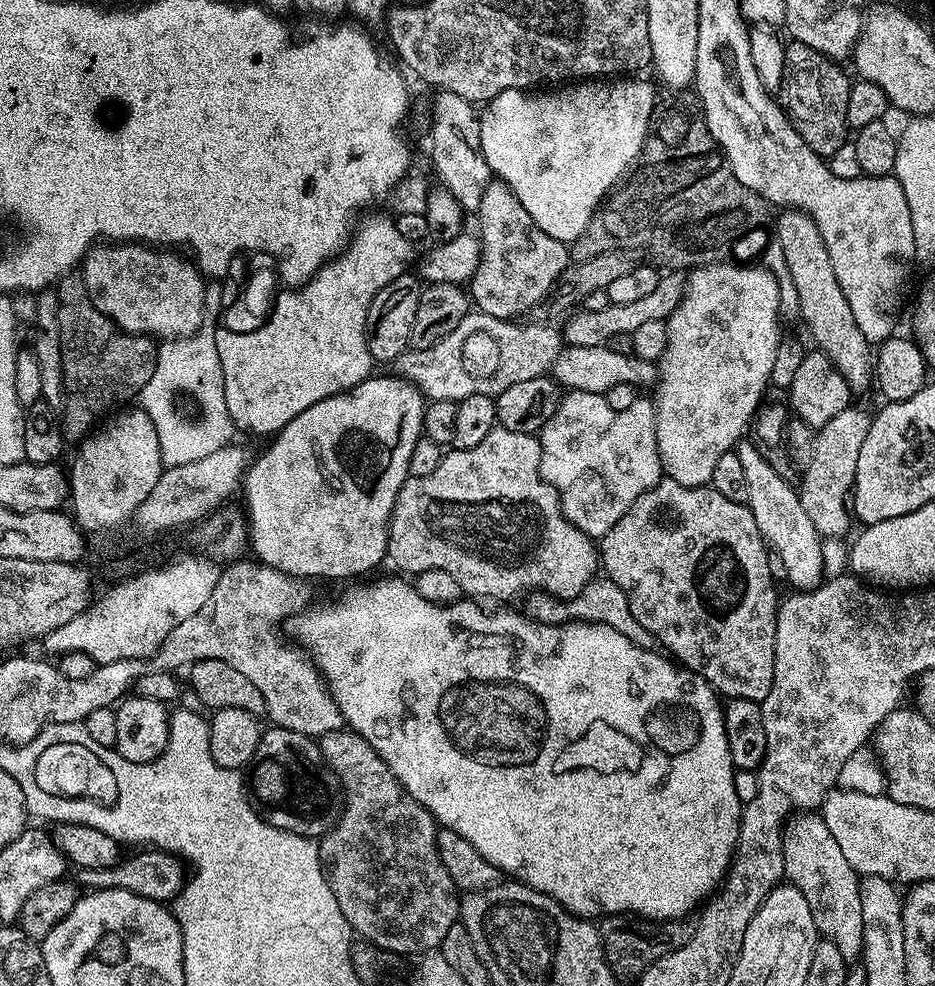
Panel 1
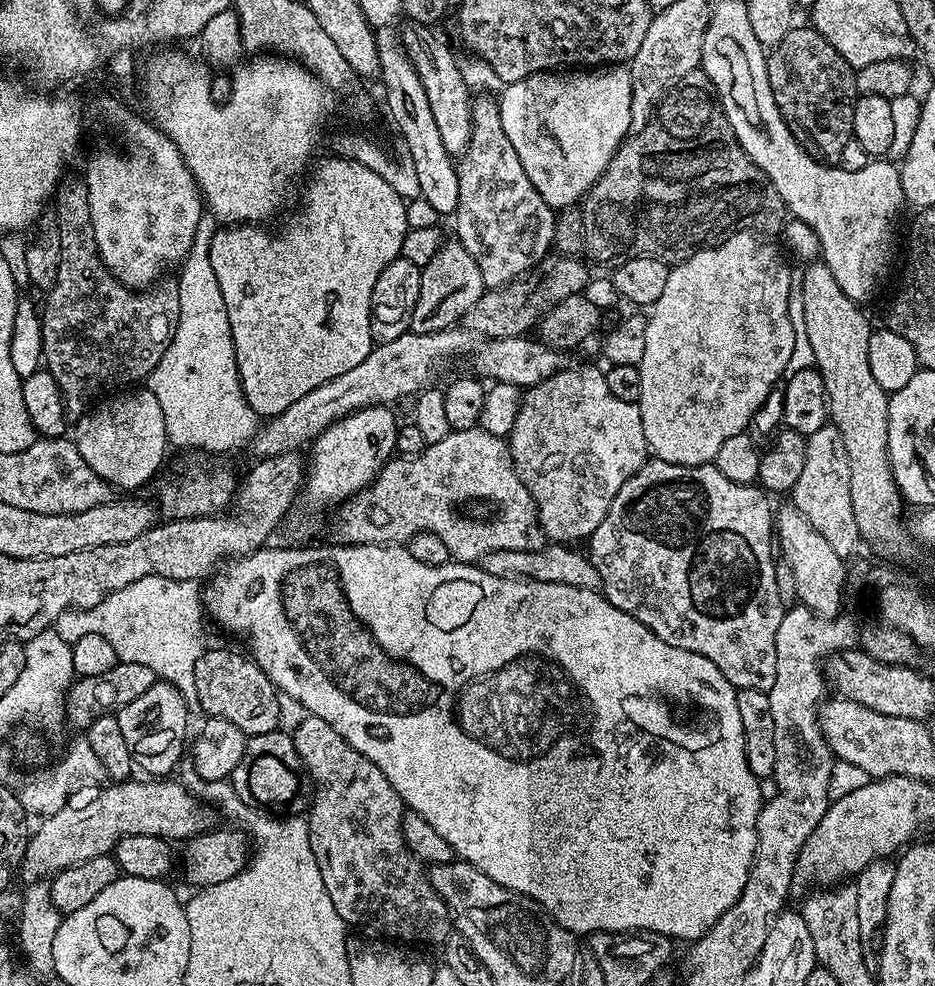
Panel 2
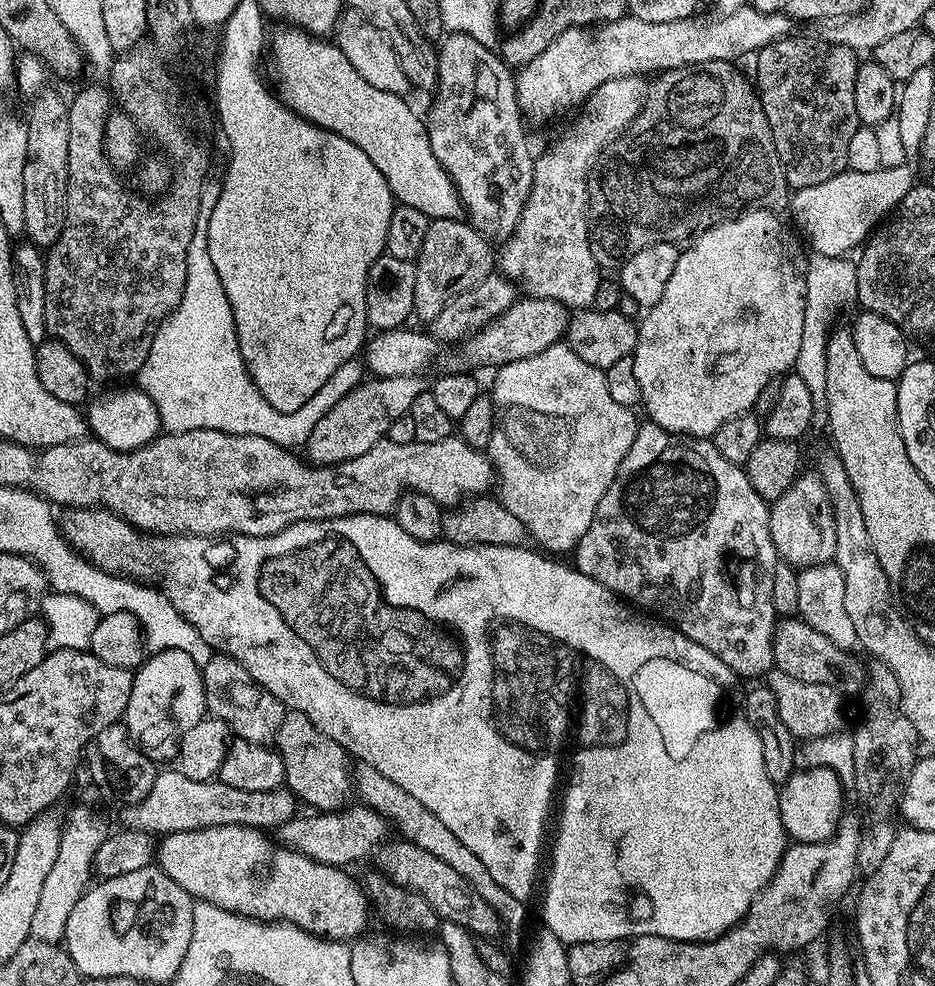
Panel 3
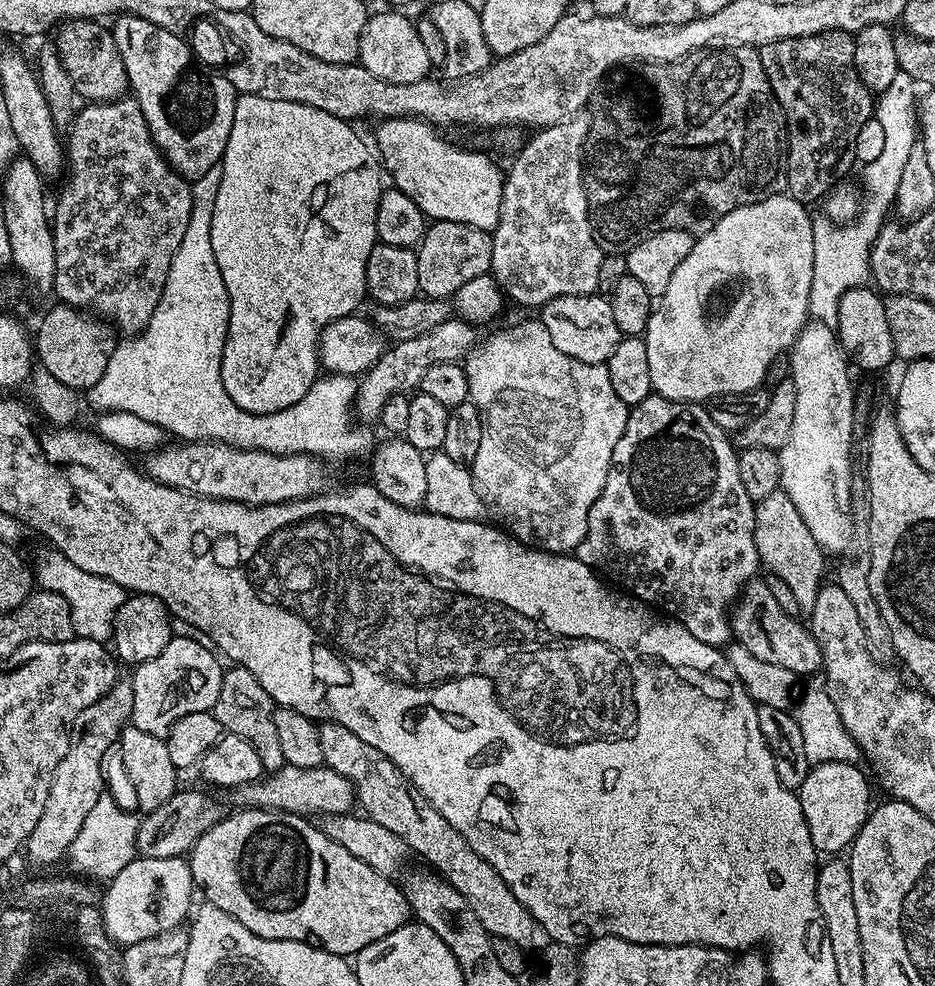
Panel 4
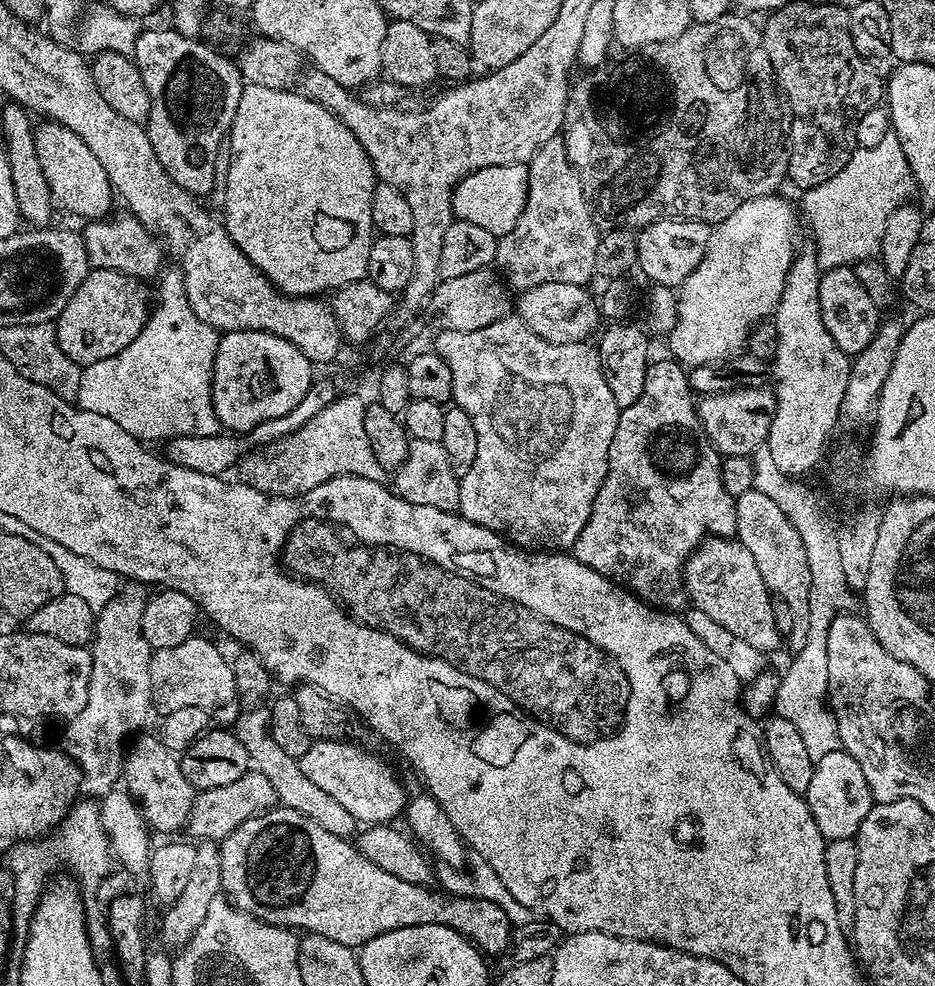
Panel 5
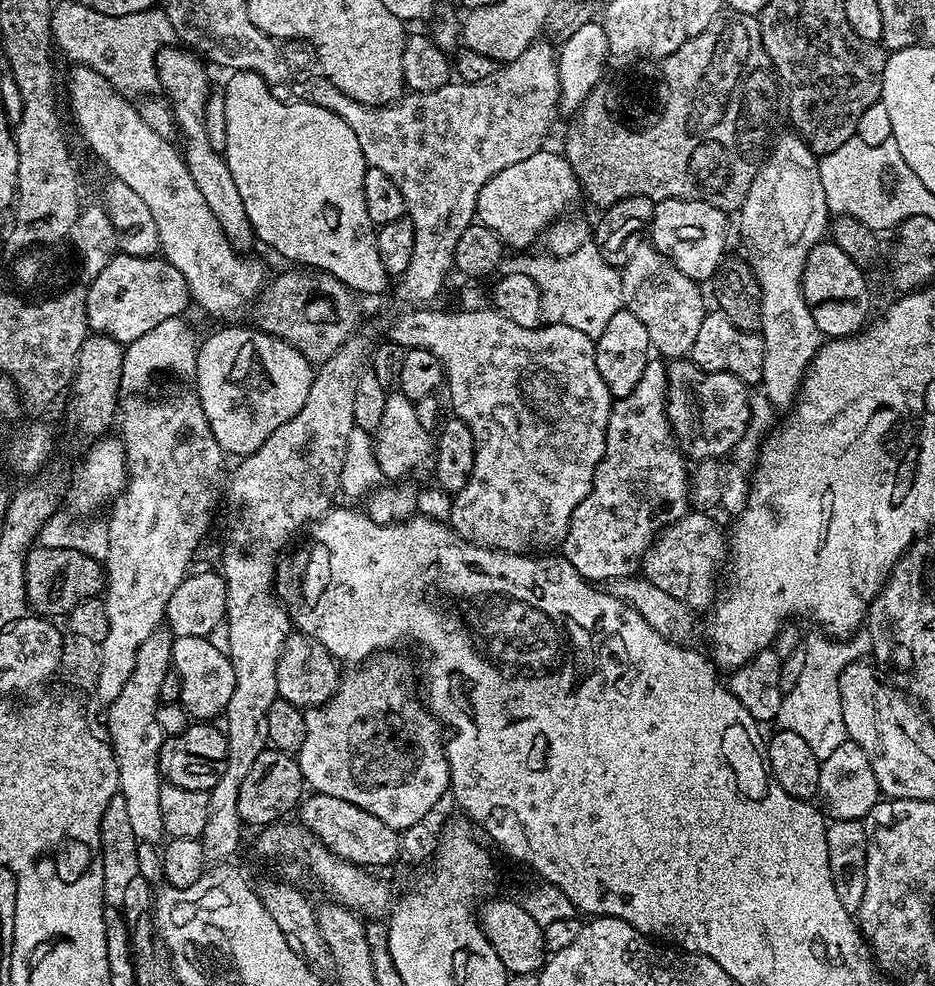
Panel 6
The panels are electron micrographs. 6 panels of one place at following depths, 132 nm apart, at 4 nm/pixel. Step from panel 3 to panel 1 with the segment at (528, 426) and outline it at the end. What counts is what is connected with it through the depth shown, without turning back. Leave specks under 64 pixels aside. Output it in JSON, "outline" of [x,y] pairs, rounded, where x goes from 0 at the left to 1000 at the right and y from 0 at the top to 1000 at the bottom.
{"outline":[[[604,397],[599,403],[599,410],[593,416],[593,420],[583,428],[581,434],[575,439],[578,447],[578,483],[588,493],[593,493],[593,497],[599,503],[599,512],[603,518],[603,523],[618,535],[634,546],[647,544],[657,533],[657,529],[661,529],[661,525],[665,525],[665,521],[670,521],[670,517],[674,517],[674,513],[687,501],[691,501],[706,486],[708,485],[708,476],[706,473],[706,461],[704,460],[704,452],[702,451],[702,415],[696,405],[689,406],[682,404],[678,408],[678,412],[673,412],[670,416],[656,416],[652,408],[648,408],[648,404],[641,398],[609,398]]]}

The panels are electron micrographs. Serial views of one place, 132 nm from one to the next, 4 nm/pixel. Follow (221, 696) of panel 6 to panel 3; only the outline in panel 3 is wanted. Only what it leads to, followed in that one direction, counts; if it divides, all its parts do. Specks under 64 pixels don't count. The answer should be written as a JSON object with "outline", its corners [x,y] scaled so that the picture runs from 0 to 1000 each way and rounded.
{"outline":[[[195,659],[165,661],[155,668],[149,677],[144,678],[139,700],[139,712],[135,712],[130,733],[137,738],[142,753],[161,771],[168,773],[187,772],[195,753],[195,744],[199,744],[199,740],[203,740],[203,736],[207,736],[207,732],[219,729],[219,726],[218,684],[215,674],[210,673],[207,667],[203,667],[203,663],[199,663]]]}

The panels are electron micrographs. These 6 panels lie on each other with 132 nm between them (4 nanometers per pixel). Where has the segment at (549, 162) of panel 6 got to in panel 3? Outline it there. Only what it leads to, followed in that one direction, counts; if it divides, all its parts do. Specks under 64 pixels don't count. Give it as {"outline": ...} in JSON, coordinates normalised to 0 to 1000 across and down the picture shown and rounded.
{"outline":[[[299,26],[295,33],[290,33],[289,49],[291,45],[291,57],[295,60],[295,77],[299,82],[296,83],[294,92],[297,94],[299,102],[311,110],[313,114],[325,119],[334,126],[340,127],[342,130],[353,132],[363,138],[371,138],[374,144],[381,146],[381,153],[385,154],[390,162],[400,164],[400,168],[404,168],[404,172],[409,176],[411,186],[417,189],[420,200],[429,207],[437,207],[443,209],[443,213],[451,213],[451,217],[456,217],[462,223],[487,223],[497,218],[496,208],[492,206],[492,198],[488,195],[486,185],[477,176],[477,172],[473,168],[473,164],[468,164],[468,160],[464,160],[464,156],[460,154],[460,140],[455,123],[445,114],[441,114],[439,106],[432,102],[433,98],[426,93],[414,93],[413,91],[403,91],[401,87],[396,87],[396,83],[391,83],[391,79],[387,79],[387,75],[383,75],[383,71],[379,71],[379,67],[374,67],[374,63],[370,59],[370,55],[366,55],[366,51],[358,43],[351,39],[341,37],[333,37],[332,33],[323,31],[322,28],[316,26]]]}

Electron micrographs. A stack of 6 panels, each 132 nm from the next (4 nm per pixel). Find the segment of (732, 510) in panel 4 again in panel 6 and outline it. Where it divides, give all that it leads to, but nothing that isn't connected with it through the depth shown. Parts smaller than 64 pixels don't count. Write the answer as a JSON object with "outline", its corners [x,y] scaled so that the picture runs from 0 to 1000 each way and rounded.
{"outline":[[[694,364],[691,375],[687,375],[687,383],[682,383],[682,391],[656,409],[648,436],[648,456],[644,469],[640,469],[633,496],[627,505],[622,505],[622,509],[618,509],[618,513],[614,513],[614,521],[601,553],[601,563],[630,590],[653,590],[681,583],[697,549],[709,535],[728,527],[732,520],[737,518],[738,475],[732,459],[723,451],[723,443],[719,441],[712,420],[713,378],[714,369],[709,364]]]}

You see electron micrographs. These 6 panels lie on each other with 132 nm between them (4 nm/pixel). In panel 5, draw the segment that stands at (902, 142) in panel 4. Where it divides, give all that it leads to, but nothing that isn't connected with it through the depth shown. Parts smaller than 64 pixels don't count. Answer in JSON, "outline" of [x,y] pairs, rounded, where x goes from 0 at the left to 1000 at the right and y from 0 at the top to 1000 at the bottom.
{"outline":[[[950,133],[939,148],[917,149],[905,168],[901,168],[888,185],[879,185],[879,189],[871,189],[859,196],[858,219],[860,223],[864,222],[873,242],[873,267],[884,274],[914,270],[919,264],[934,263],[941,255],[948,221],[974,200],[971,199],[974,195],[978,195],[975,173],[957,134]]]}

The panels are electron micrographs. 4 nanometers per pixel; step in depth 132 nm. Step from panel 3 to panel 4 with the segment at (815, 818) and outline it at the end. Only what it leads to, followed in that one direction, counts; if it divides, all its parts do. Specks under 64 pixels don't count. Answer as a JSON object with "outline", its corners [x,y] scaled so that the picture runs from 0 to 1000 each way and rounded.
{"outline":[[[905,773],[867,776],[862,785],[862,793],[858,793],[853,806],[858,826],[862,826],[862,838],[866,838],[866,854],[871,854],[874,865],[877,866],[902,865],[910,857],[918,842],[922,842],[934,814],[923,781],[916,775]]]}

